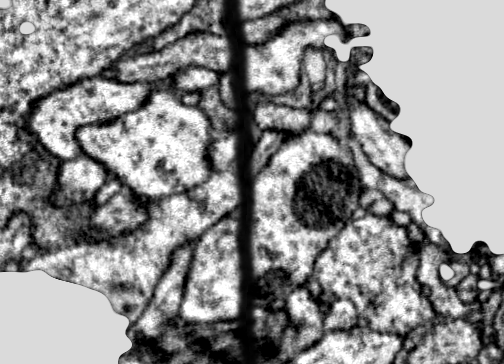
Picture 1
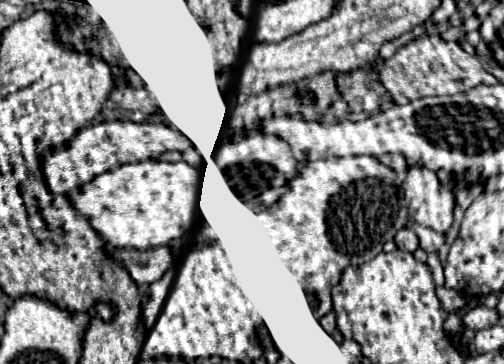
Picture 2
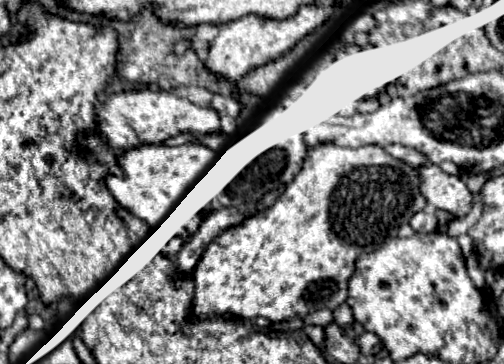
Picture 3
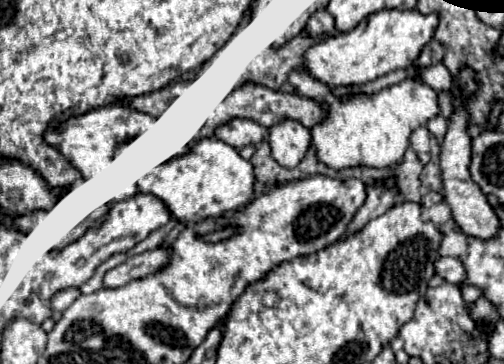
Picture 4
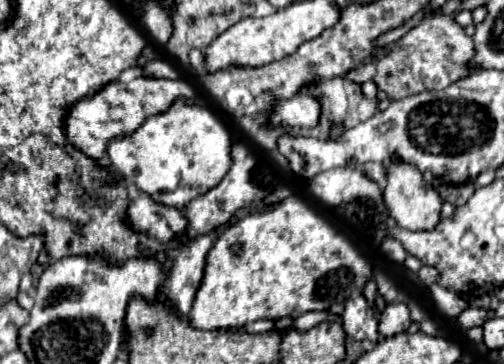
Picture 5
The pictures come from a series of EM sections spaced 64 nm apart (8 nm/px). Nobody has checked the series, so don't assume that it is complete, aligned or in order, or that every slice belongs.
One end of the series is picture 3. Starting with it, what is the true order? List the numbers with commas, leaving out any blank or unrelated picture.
3, 2, 5, 1, 4

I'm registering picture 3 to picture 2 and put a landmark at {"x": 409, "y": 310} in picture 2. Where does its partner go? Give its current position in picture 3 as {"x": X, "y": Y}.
{"x": 434, "y": 298}

